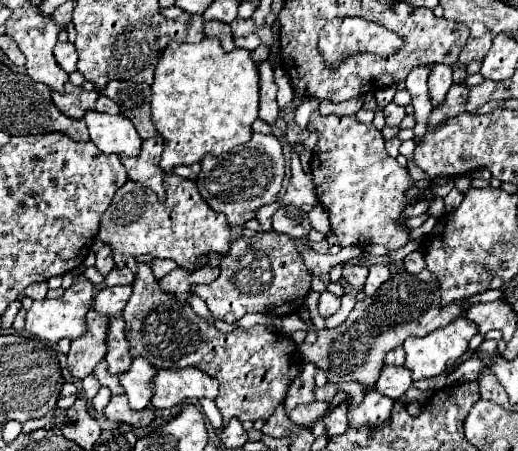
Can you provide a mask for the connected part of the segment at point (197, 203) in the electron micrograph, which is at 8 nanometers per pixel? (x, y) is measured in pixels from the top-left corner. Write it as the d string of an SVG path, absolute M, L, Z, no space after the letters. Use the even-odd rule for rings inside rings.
M168 174L164 180L166 202L160 204L152 190L142 188L140 184L128 180L114 196L110 208L100 220L98 238L104 244L110 244L114 250L114 262L118 268L124 268L130 256L150 254L154 258L170 258L180 268L196 270L202 256L212 252L228 254L230 250L230 226L224 214L212 212L208 202L200 196L192 180Z

